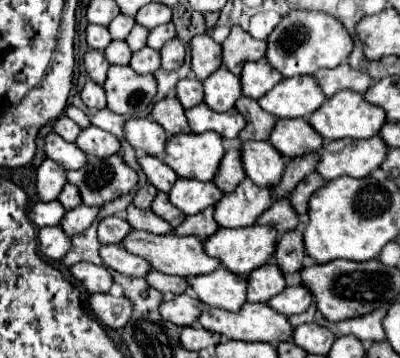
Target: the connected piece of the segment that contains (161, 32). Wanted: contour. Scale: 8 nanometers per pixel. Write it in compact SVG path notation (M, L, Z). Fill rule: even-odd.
M169 22L169 24L157 26L157 28L153 28L153 30L149 32L147 44L149 44L151 48L155 48L155 50L161 50L163 44L167 44L167 42L173 40L173 38L177 38L177 30L175 30L175 24Z

